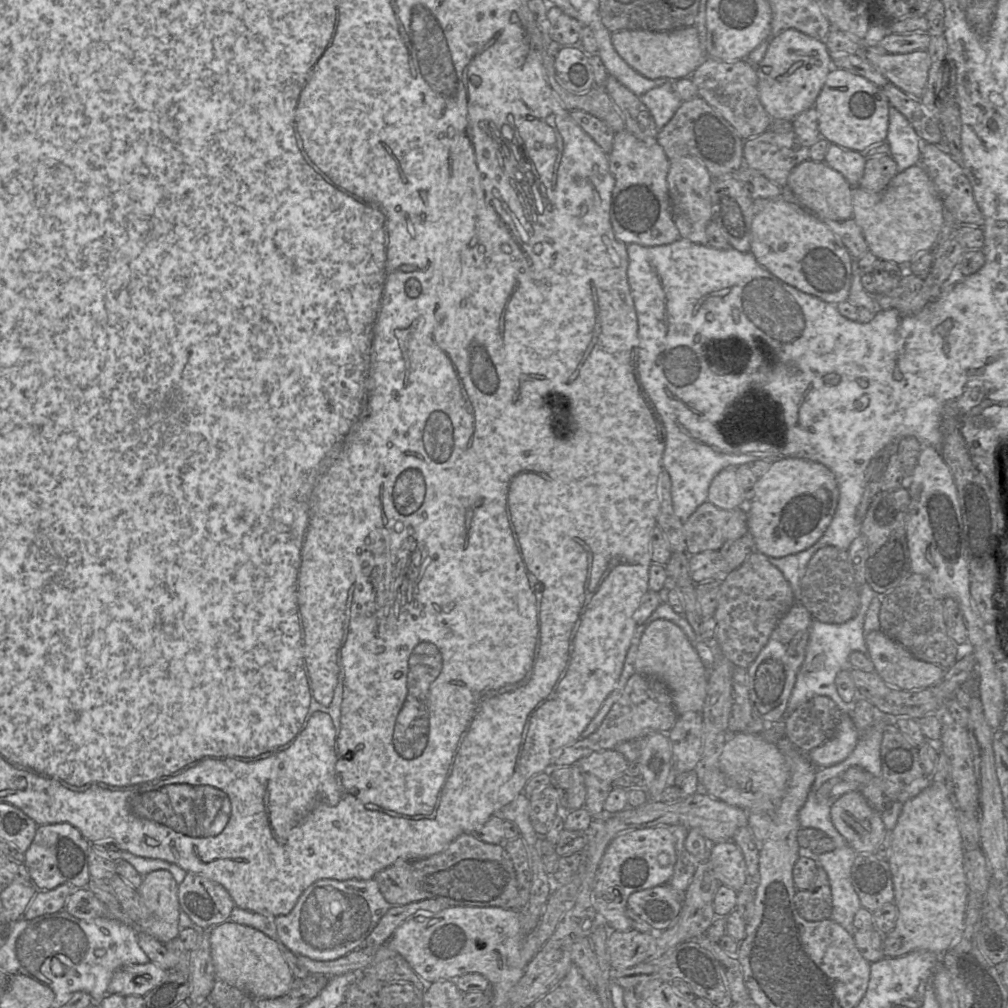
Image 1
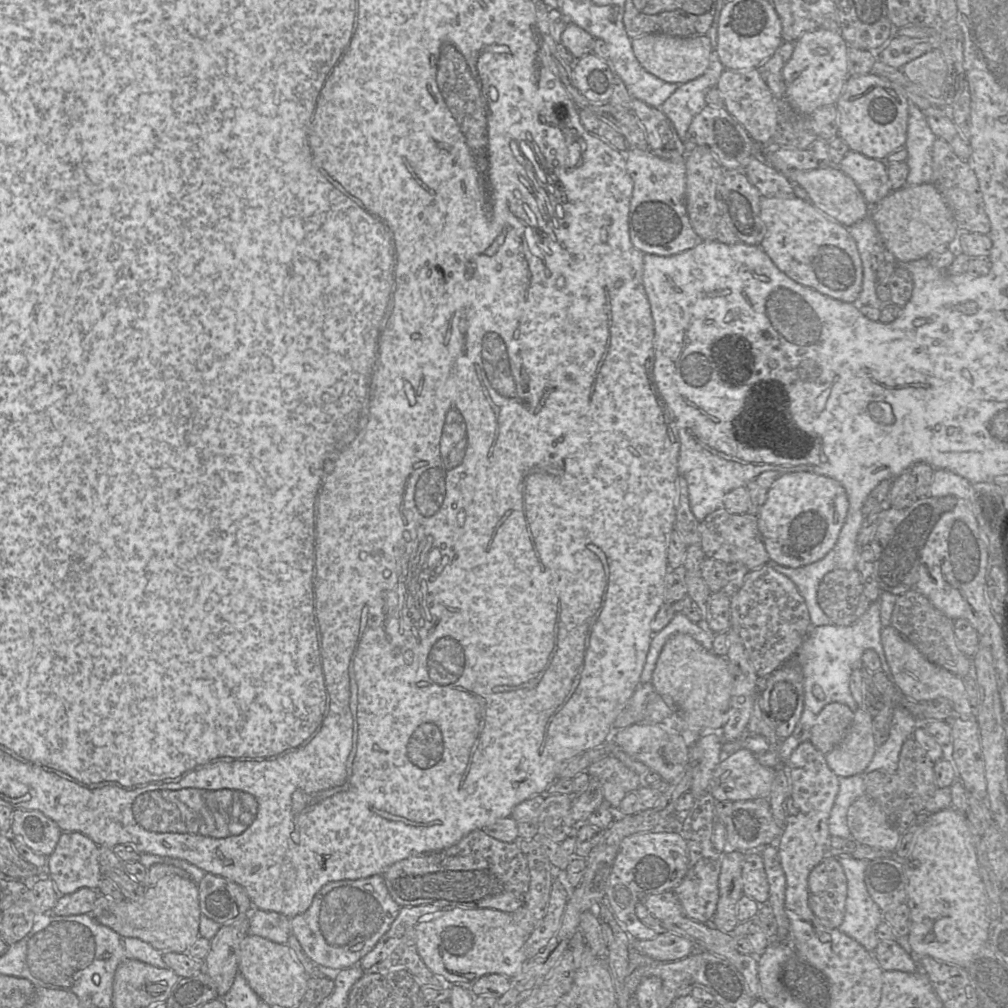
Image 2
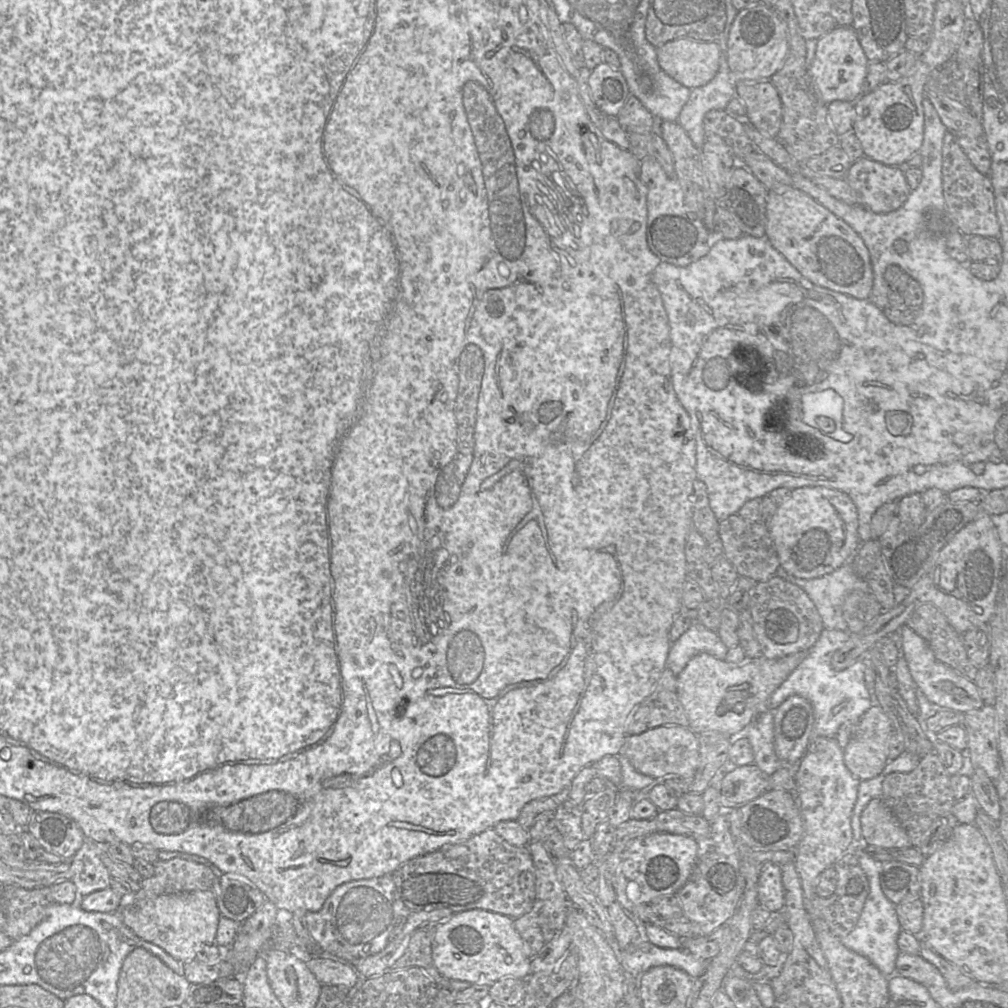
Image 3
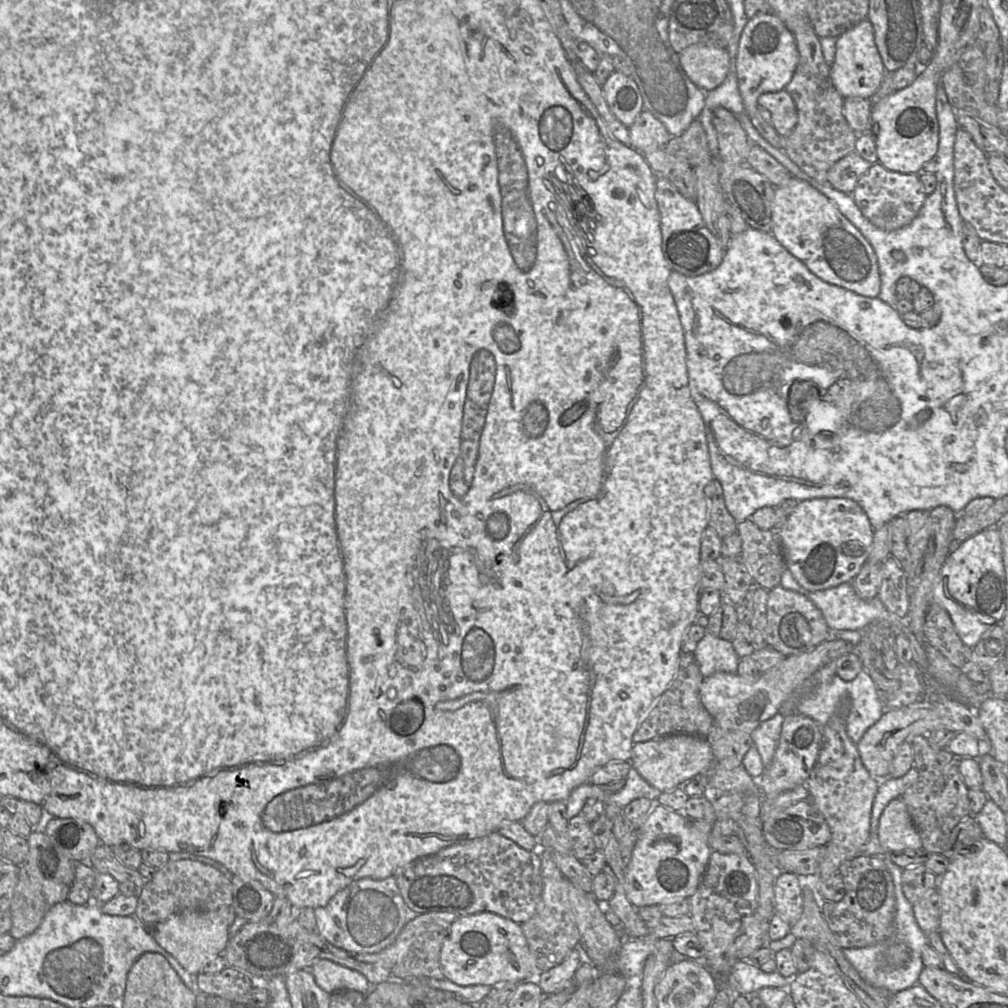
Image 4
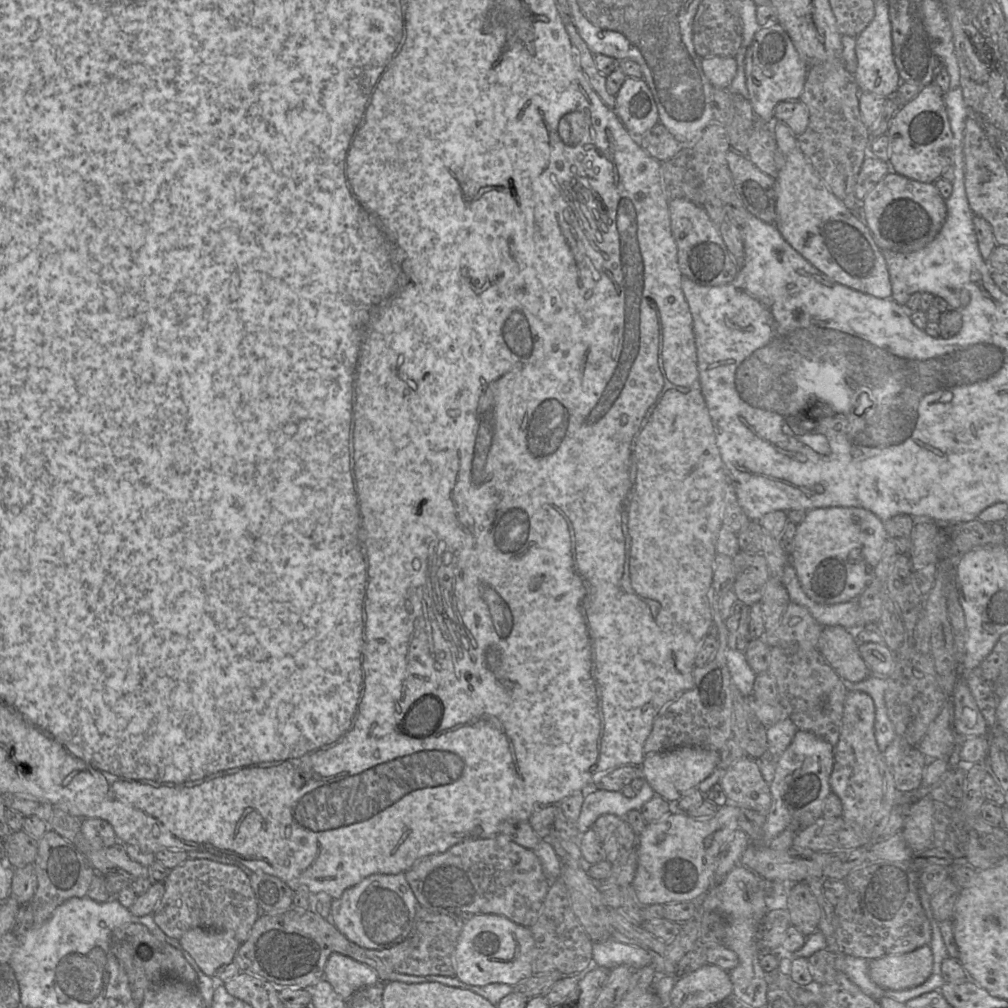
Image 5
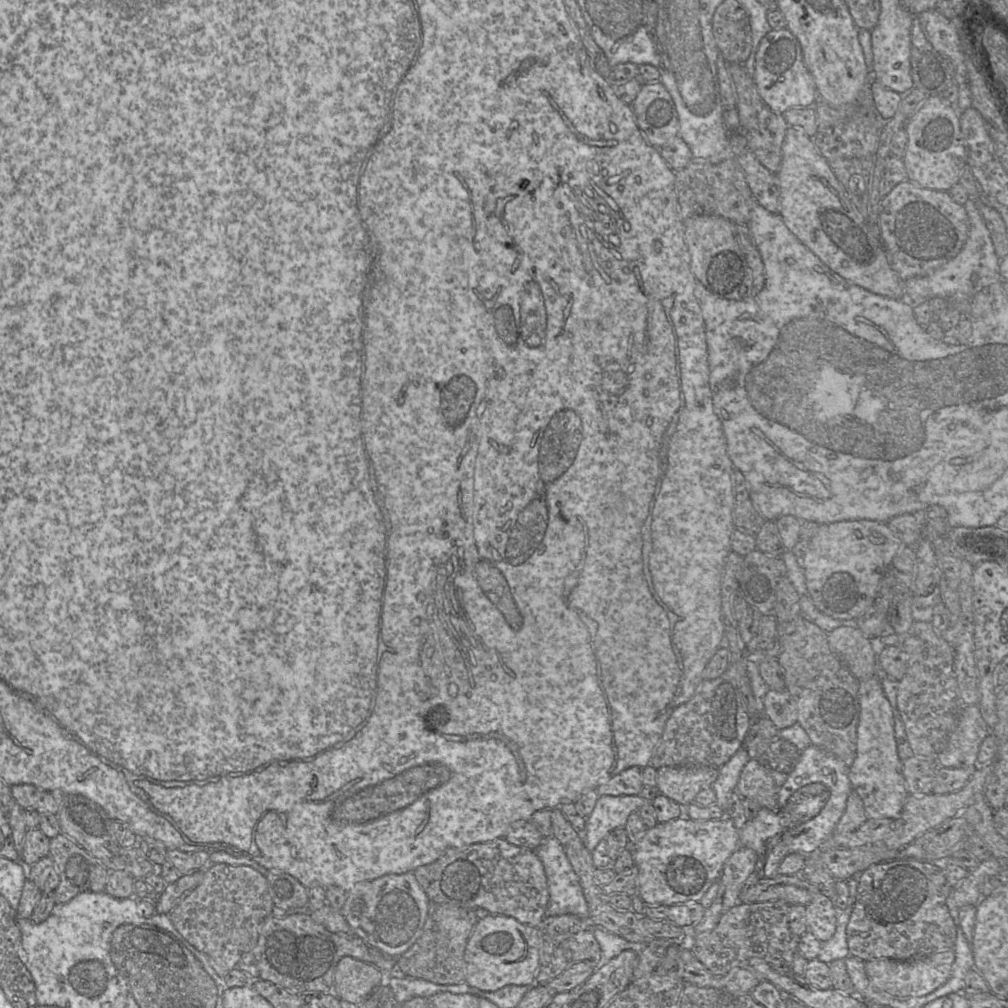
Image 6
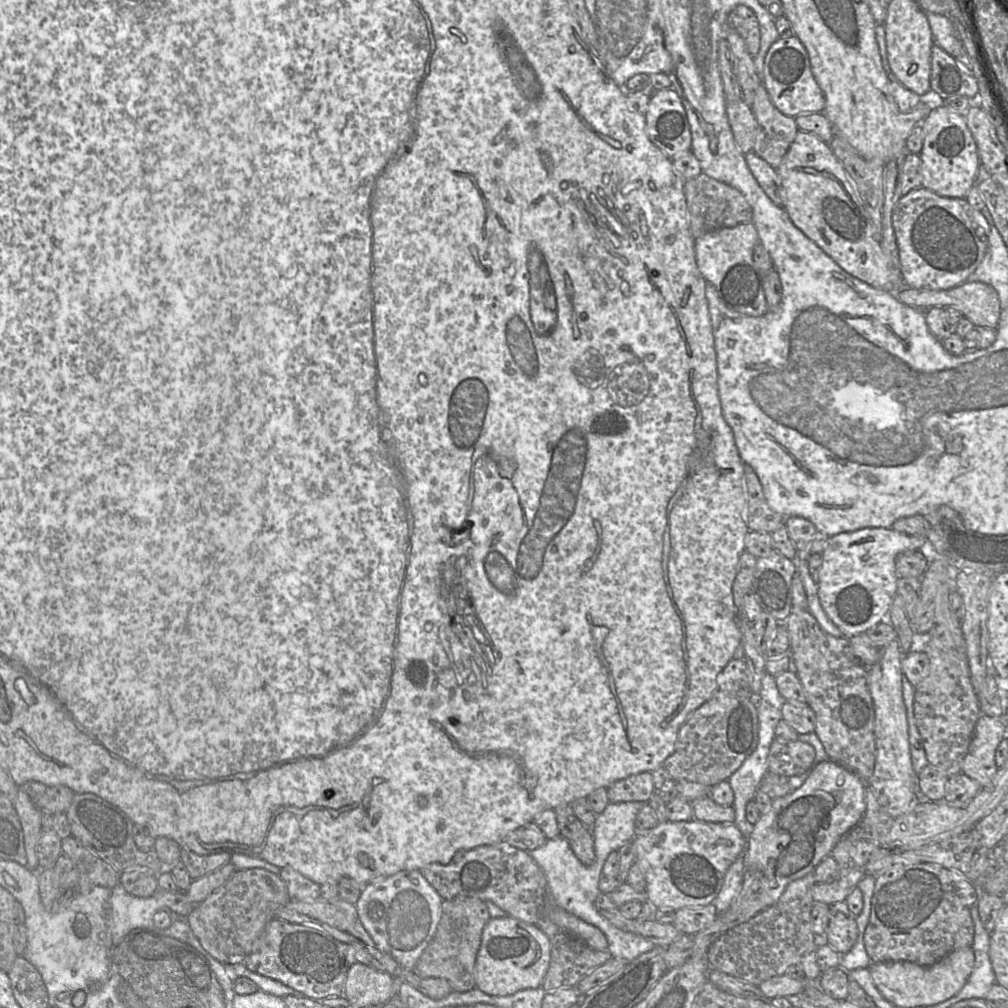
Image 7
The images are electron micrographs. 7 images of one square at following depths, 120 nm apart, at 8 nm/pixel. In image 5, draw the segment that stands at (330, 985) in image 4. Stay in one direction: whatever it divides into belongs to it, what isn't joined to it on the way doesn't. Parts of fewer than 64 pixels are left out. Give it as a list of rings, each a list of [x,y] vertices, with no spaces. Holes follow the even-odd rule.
[[[339,953],[329,956],[323,979],[344,1001],[347,1001],[361,988],[380,982],[375,970]]]

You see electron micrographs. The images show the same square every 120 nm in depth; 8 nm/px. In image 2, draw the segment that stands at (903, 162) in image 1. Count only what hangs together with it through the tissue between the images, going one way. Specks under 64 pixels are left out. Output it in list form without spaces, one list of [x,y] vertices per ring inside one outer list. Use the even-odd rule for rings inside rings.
[[[909,102],[907,138],[904,145],[908,154],[905,163],[909,174],[905,186],[931,182],[932,147],[936,139],[923,112],[914,103]]]

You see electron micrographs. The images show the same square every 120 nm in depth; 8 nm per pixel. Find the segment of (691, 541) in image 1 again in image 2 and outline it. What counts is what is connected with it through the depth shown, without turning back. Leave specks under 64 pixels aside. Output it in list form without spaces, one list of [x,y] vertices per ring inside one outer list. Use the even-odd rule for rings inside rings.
[[[719,508],[700,521],[700,546],[706,558],[713,558],[726,563],[739,562],[749,571],[769,563],[770,557],[758,529],[757,517],[754,514],[731,514],[725,508]]]

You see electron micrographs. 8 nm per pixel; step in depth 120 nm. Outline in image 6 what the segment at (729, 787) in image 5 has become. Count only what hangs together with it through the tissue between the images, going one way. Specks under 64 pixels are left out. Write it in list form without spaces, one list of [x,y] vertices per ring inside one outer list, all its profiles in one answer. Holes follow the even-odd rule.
[[[755,758],[741,771],[736,792],[756,806],[772,809],[777,805],[779,787],[766,768]]]

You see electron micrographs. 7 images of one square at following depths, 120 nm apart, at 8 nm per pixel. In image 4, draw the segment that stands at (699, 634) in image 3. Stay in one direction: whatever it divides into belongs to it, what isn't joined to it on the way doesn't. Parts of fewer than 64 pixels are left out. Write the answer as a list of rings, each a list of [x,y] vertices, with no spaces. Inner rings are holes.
[[[706,633],[699,641],[693,655],[705,678],[716,672],[737,673],[740,658],[736,655],[732,643],[711,633]]]

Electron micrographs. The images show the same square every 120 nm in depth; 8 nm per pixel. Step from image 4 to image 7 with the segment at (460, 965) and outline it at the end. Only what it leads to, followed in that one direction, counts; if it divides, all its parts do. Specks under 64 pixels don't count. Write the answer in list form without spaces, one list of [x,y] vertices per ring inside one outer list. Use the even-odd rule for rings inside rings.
[[[511,916],[491,918],[483,929],[477,954],[476,988],[488,995],[507,996],[523,989],[541,987],[550,955],[550,938],[537,925]]]

